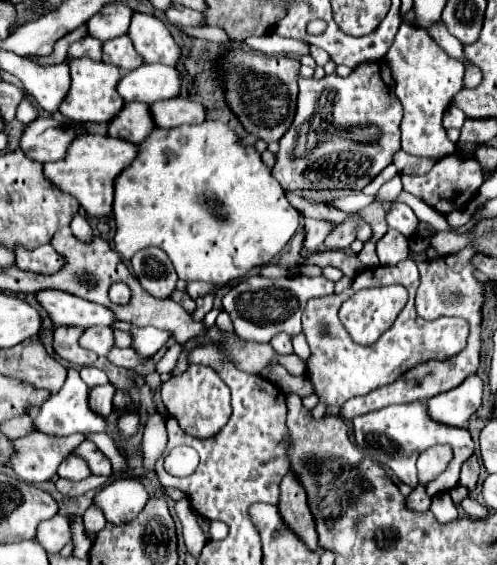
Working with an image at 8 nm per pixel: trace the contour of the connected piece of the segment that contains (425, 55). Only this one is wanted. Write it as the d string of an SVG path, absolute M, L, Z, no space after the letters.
M403 23L397 31L397 37L385 55L391 65L393 79L397 83L395 93L403 103L405 115L401 121L401 149L415 157L441 159L455 151L455 143L451 143L441 125L443 113L447 111L455 93L463 89L463 73L465 67L461 61L449 57L429 35L425 29Z

